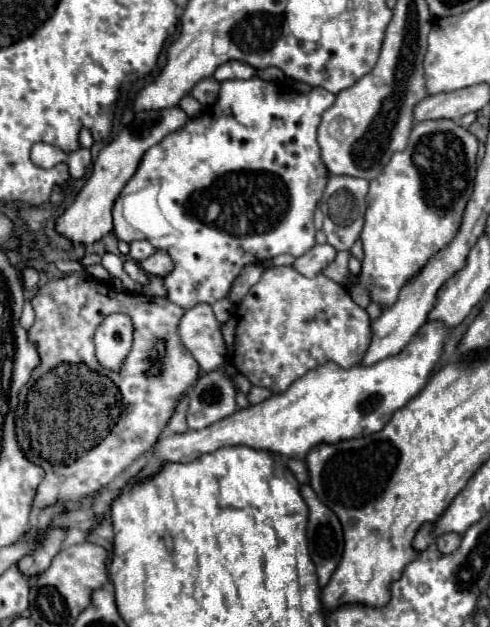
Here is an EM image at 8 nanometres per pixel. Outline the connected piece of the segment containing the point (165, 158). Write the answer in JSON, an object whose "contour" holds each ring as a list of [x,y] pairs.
{"contour":[[[257,76],[249,80],[227,80],[221,82],[217,118],[209,112],[189,118],[183,128],[171,132],[145,152],[137,172],[125,184],[113,206],[113,234],[117,240],[127,244],[143,240],[145,236],[141,232],[135,234],[135,228],[131,228],[123,218],[123,196],[153,184],[165,186],[165,194],[173,200],[173,210],[177,210],[177,218],[181,220],[181,234],[151,238],[149,242],[157,250],[167,250],[173,260],[175,268],[163,278],[167,298],[173,304],[185,310],[201,302],[215,304],[229,294],[229,288],[243,266],[263,264],[267,258],[279,254],[291,254],[297,258],[315,246],[313,214],[329,178],[329,172],[319,156],[317,126],[321,122],[321,114],[333,102],[335,94],[325,88],[313,88],[309,94],[299,94],[287,86],[279,86]]]}

